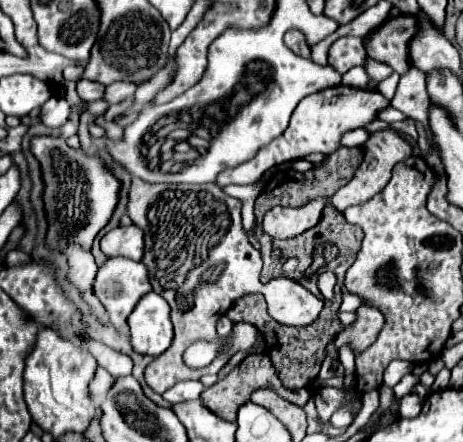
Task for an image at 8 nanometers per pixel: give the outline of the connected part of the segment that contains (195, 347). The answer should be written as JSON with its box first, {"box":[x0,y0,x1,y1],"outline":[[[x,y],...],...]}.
{"box":[184,342,220,368],"outline":[[[194,342],[194,344],[184,352],[184,362],[186,362],[188,366],[194,366],[194,368],[206,366],[206,364],[210,364],[210,362],[216,358],[218,350],[220,350],[220,344],[214,344],[214,342]]]}

